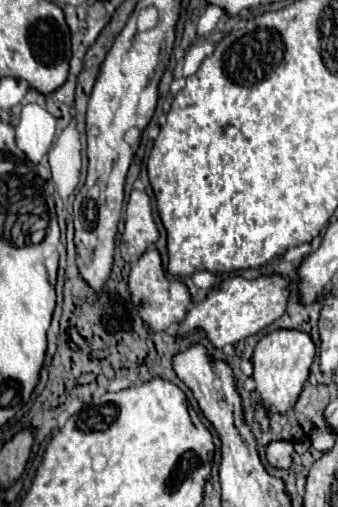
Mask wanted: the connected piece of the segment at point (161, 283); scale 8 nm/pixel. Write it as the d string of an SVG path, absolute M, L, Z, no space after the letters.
M156 247L148 249L138 259L138 263L132 267L128 287L132 293L132 301L140 311L140 317L152 327L152 331L164 331L164 329L176 327L180 321L184 321L184 317L188 313L188 305L192 303L190 289L182 281L166 277L164 267L162 267L162 259L160 259L160 253Z

